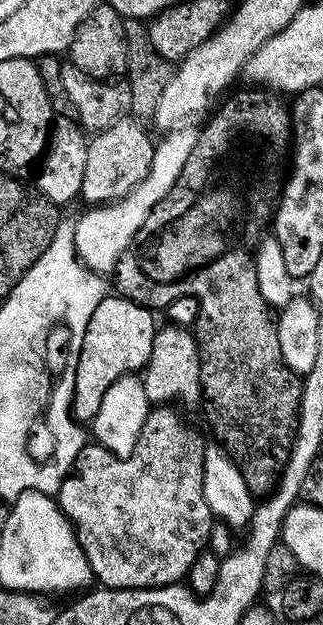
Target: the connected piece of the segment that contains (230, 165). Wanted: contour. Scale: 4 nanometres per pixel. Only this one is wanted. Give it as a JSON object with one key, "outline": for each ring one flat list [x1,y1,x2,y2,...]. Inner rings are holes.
{"outline":[[263,88,263,96,268,96,263,100,265,114,273,116,273,140,269,134,253,130,251,122,233,124,227,132,225,146,211,158,201,196,197,196,197,202,191,202,191,214,187,214,183,222,175,220,173,224,167,216,148,216,135,237,137,244,124,252,113,271,114,293,152,312,164,309,163,294,175,296,182,292,199,301,199,318,193,333,199,346,201,410,207,413,207,422,215,433,214,441,231,457,233,464,237,464,253,496,266,495,279,481,295,440,299,397,303,391,300,379,285,364,276,315,265,296,261,296,257,284,255,251,265,234,263,225,272,221,281,193,279,162,288,161,293,145,288,103,283,103,278,93,266,88]]}

